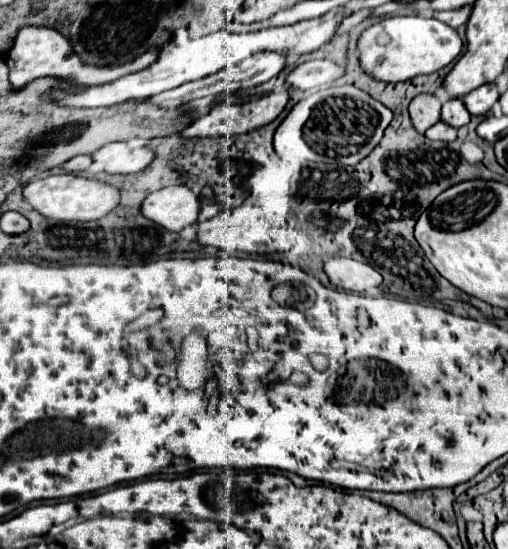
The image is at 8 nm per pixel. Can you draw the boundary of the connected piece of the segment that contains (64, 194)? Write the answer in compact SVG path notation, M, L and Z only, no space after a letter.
M59 173L49 177L33 179L25 185L23 195L29 199L33 209L37 209L41 215L55 221L93 221L105 217L109 211L115 209L119 203L119 189L111 183L99 181L99 179L87 179L75 173Z

